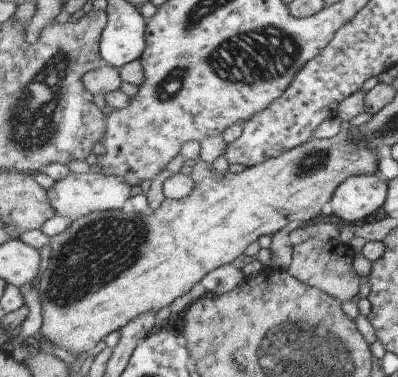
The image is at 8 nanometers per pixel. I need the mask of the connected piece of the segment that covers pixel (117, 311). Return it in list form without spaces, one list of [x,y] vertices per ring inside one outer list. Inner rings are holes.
[[[349,121],[338,137],[313,139],[241,173],[228,172],[226,177],[216,171],[213,163],[201,160],[191,171],[197,181],[194,193],[181,200],[167,199],[158,211],[95,211],[77,218],[66,231],[51,238],[50,264],[39,283],[44,322],[38,335],[76,355],[97,352],[109,334],[122,331],[144,314],[169,308],[177,298],[189,294],[191,288],[210,272],[243,256],[259,238],[277,234],[293,222],[304,225],[315,220],[346,180],[380,171],[381,159],[377,150],[354,140],[358,128]]]

